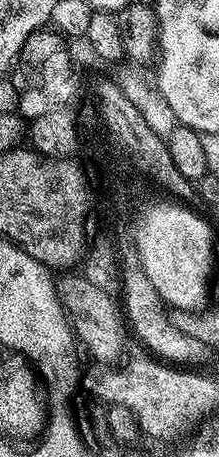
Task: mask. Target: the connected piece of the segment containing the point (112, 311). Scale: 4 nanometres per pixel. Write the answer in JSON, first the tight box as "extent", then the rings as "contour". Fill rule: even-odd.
{"extent":[57,273,129,365],"contour":[[[83,273],[64,274],[58,280],[57,286],[63,308],[67,310],[71,325],[75,329],[76,340],[82,346],[83,343],[87,346],[88,353],[97,362],[107,363],[103,365],[118,364],[124,358],[123,346],[127,343],[127,335],[129,339],[129,331],[125,326],[125,315],[116,296],[105,293],[105,289],[101,289],[98,285],[93,285],[93,281],[89,281]]]}

